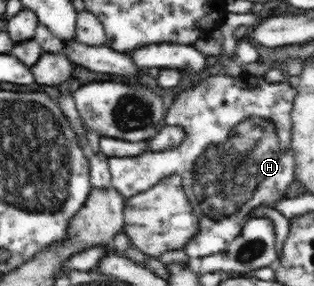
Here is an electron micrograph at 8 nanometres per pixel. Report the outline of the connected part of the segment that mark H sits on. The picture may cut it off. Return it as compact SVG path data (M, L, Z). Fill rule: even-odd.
M218 74L203 81L201 80L194 87L186 88L184 92L179 92L177 99L174 99L173 104L167 111L167 117L165 117L166 125L179 125L185 130L186 134L183 141L180 141L178 146L165 151L147 151L135 157L109 158L108 166L113 188L127 200L129 197L133 197L133 195L147 192L171 175L179 175L182 178L182 185L192 210L199 218L198 232L184 245L188 257L197 259L225 251L231 241L239 235L245 222L252 217L250 211L253 211L253 207L273 205L273 203L281 201L281 199L286 197L285 195L288 193L289 186L294 181L294 151L291 147L291 128L293 125L291 122L291 111L293 109L296 92L296 89L294 89L289 82L269 83L264 77L254 77L252 75L249 75L249 77L231 77L229 75Z

